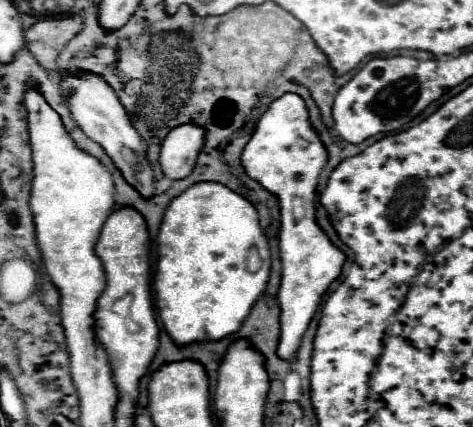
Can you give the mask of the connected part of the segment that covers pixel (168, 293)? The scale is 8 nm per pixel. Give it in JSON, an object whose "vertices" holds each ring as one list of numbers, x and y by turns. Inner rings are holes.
{"vertices":[[198,182,170,202,158,232,158,272,154,278,154,288,158,316,176,346,188,346,192,342,212,342,236,334,248,318,252,306,264,294,268,278,268,238,260,230,256,208,244,196,218,182],[252,248,258,250,258,256,262,260,258,272,250,272,246,268,246,258]]}

